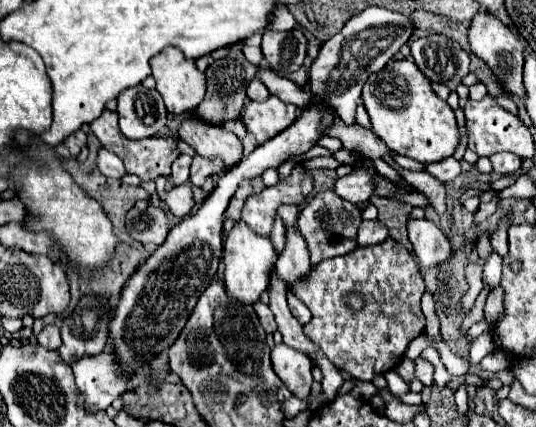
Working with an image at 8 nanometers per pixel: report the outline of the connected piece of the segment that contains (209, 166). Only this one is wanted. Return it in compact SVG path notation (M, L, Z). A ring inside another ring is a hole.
M194 156L192 166L190 166L190 180L194 186L202 186L206 182L206 178L216 176L218 172L226 172L224 162L220 162L220 158L200 158Z

